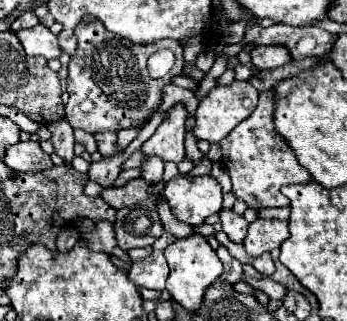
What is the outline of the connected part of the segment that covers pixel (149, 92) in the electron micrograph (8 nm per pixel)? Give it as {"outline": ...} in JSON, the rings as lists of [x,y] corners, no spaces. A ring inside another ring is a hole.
{"outline":[[[81,20],[75,30],[79,48],[77,56],[69,62],[69,76],[67,76],[67,92],[69,102],[65,104],[67,120],[73,128],[97,134],[101,130],[113,130],[119,128],[141,128],[145,122],[133,122],[131,116],[153,116],[157,108],[163,102],[163,88],[171,84],[173,76],[179,76],[183,72],[183,46],[173,40],[161,40],[149,46],[135,46],[133,42],[111,34],[101,26],[101,22]],[[161,48],[169,48],[175,54],[175,66],[173,70],[159,78],[147,82],[145,78],[145,66],[151,52],[157,52]]]}

